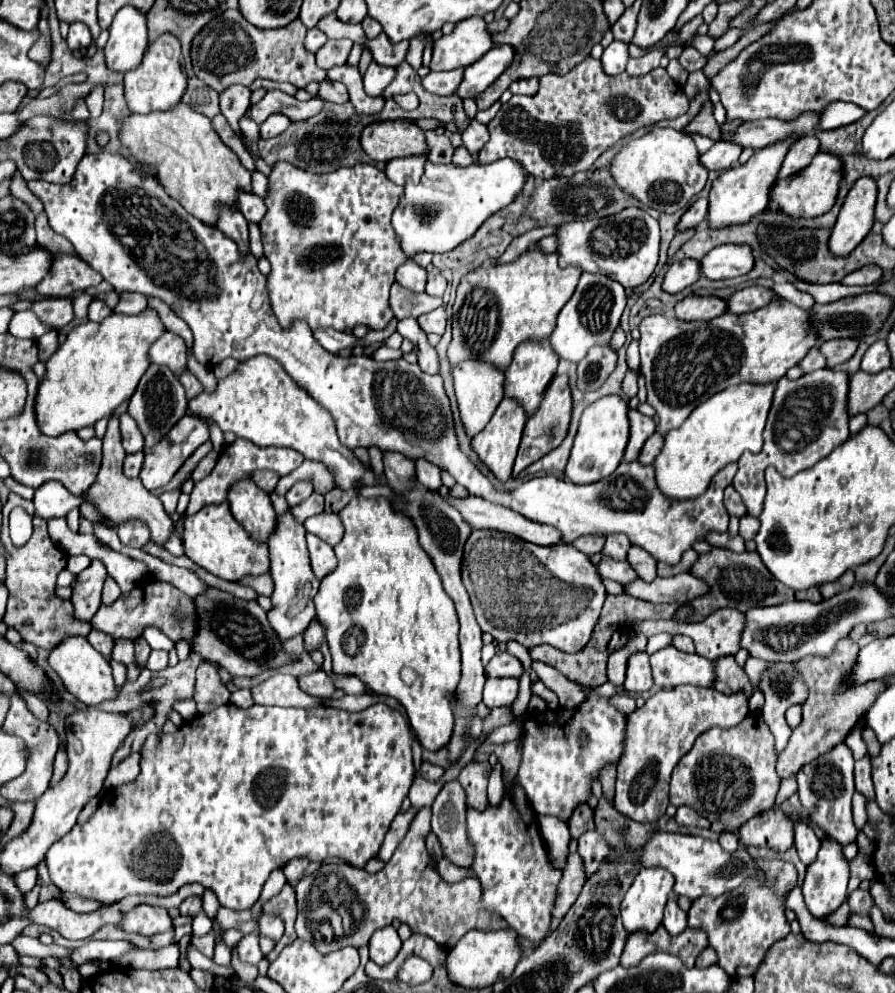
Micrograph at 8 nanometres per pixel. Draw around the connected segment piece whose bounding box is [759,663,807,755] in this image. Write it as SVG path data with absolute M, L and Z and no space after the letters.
M773 663L761 677L759 689L765 693L763 717L775 735L775 753L779 755L791 737L791 727L785 721L785 711L795 703L803 703L807 689L801 677L797 677L793 663Z

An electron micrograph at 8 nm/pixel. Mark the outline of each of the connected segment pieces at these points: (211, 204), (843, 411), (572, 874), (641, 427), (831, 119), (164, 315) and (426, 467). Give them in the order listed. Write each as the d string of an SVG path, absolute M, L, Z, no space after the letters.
M183 101L169 111L127 115L121 121L119 141L139 163L155 173L163 189L173 199L177 199L191 215L205 223L215 225L217 203L237 203L237 189L251 191L251 173L221 141L217 131L213 131L211 119L193 111Z
M817 369L791 381L781 377L775 387L773 405L765 425L765 445L761 453L745 451L739 459L739 471L733 487L747 505L749 515L757 517L763 511L765 483L763 471L773 465L783 477L791 477L827 457L837 445L849 437L849 373L835 369Z
M569 853L567 869L563 871L561 879L561 893L557 895L557 921L553 923L553 929L557 929L559 921L577 899L577 893L581 891L583 883L585 883L585 863L579 853Z
M629 409L629 425L631 425L631 433L629 433L629 443L627 443L623 459L635 461L645 439L655 433L655 421L635 409Z
M837 103L829 105L829 109L821 111L821 121L819 129L837 129L843 125L851 125L853 121L861 119L865 115L865 109L853 103Z
M148 296L147 299L148 306L155 309L159 313L159 316L161 317L167 331L183 338L187 348L192 347L193 334L185 321L178 317L175 312L162 300L151 296Z
M419 457L415 459L415 475L417 475L417 481L421 485L425 485L427 489L431 491L437 491L439 485L441 485L441 475L439 475L439 467L433 465L431 461Z

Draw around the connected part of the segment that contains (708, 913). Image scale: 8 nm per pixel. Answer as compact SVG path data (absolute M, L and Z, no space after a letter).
M761 859L761 869L767 871L769 883L761 885L755 881L745 881L745 885L721 895L721 897L699 897L691 903L687 913L689 927L703 929L709 935L709 945L717 951L719 965L731 975L753 975L765 949L789 933L789 921L785 917L783 897L797 885L797 869L787 861L765 861Z

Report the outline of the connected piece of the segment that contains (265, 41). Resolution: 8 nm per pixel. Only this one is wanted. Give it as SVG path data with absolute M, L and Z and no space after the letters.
M227 9L217 15L201 33L193 39L191 57L195 75L215 91L225 91L231 85L251 85L257 77L271 81L287 81L295 87L307 87L311 81L323 81L325 69L319 69L315 55L305 49L307 27L301 19L279 29L257 29L237 9Z

